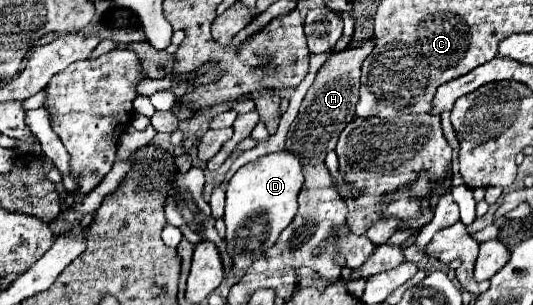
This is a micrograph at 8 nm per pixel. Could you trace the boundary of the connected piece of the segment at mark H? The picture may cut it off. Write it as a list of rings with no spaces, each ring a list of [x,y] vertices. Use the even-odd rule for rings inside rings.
[[[373,40],[357,48],[345,48],[341,52],[333,52],[317,72],[313,86],[303,98],[299,116],[295,118],[287,134],[287,150],[293,152],[303,164],[323,162],[327,152],[335,150],[337,138],[343,132],[343,128],[355,118],[355,104],[359,100],[361,64],[371,54],[371,50],[373,50]]]

